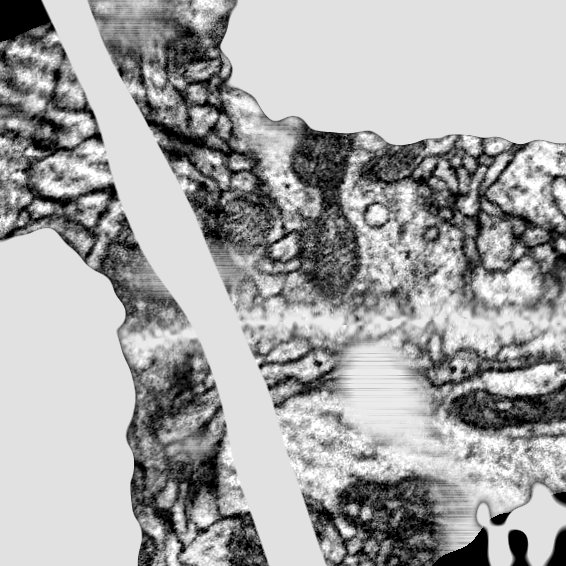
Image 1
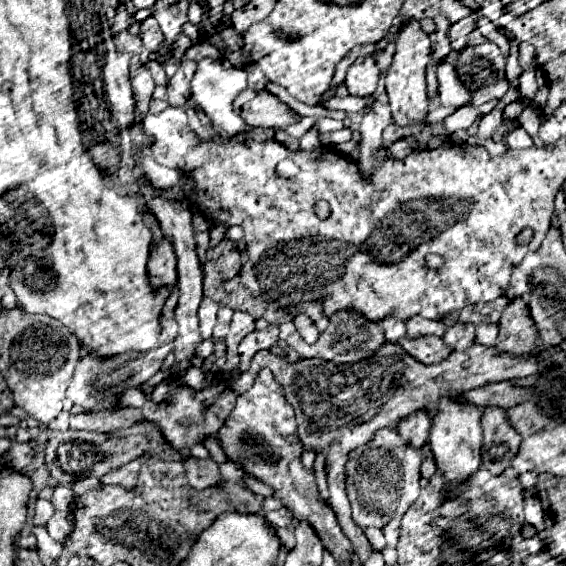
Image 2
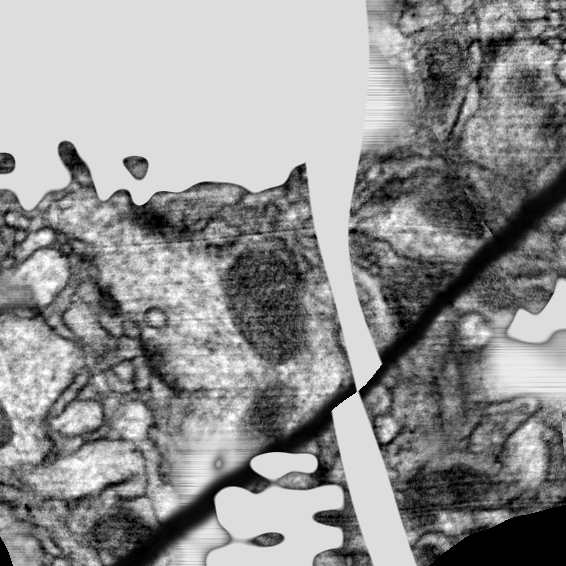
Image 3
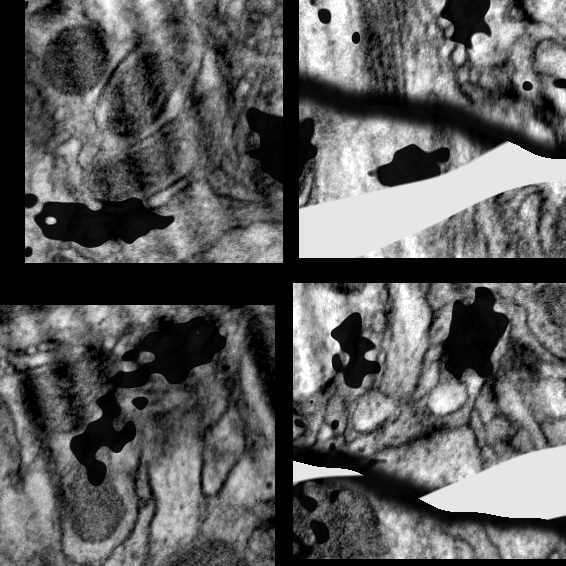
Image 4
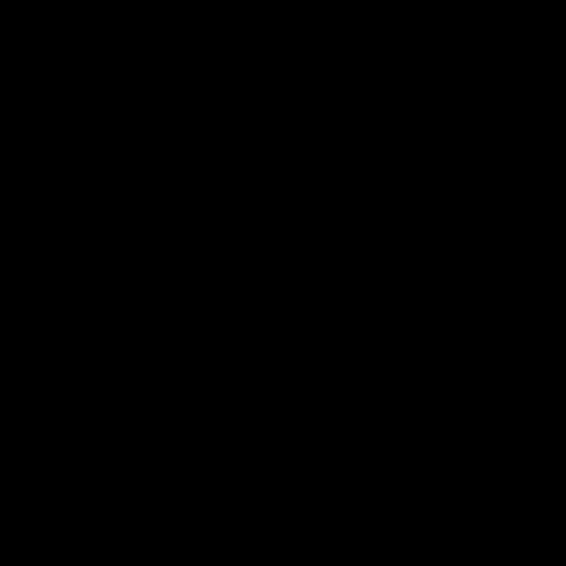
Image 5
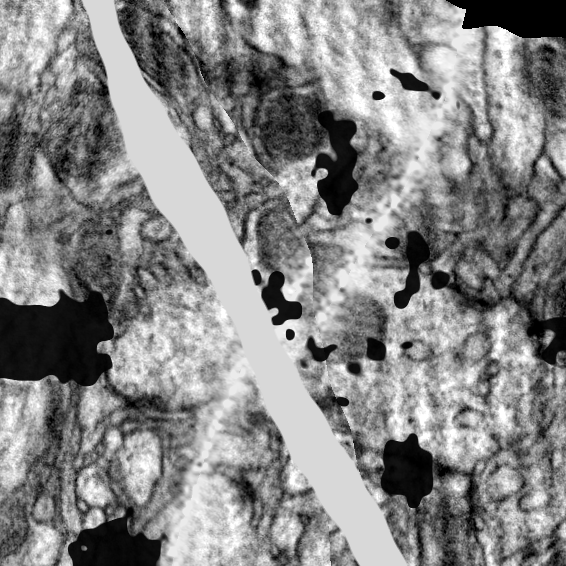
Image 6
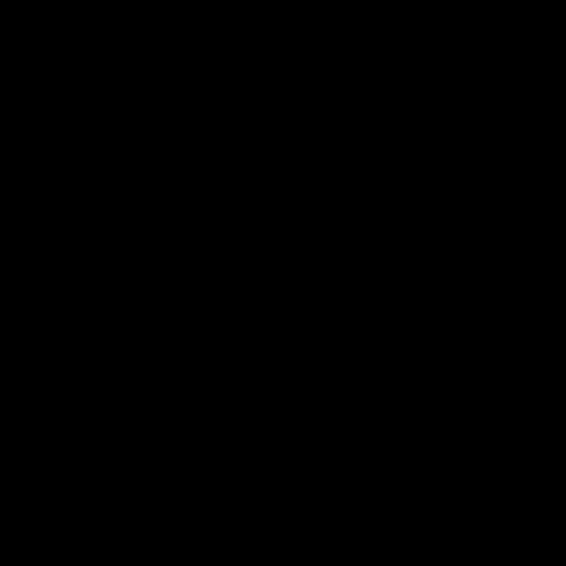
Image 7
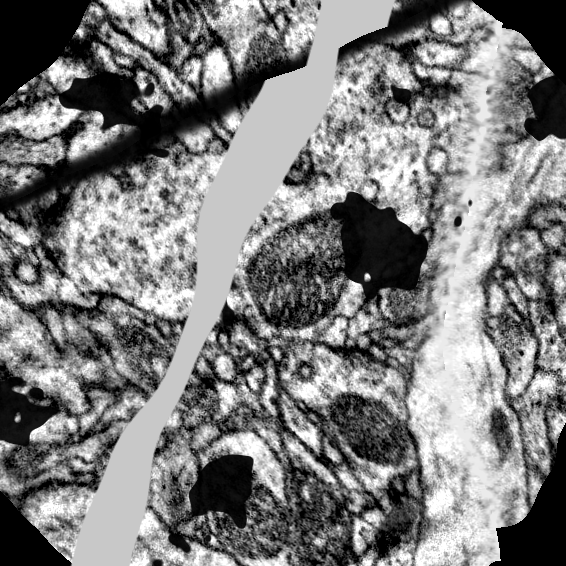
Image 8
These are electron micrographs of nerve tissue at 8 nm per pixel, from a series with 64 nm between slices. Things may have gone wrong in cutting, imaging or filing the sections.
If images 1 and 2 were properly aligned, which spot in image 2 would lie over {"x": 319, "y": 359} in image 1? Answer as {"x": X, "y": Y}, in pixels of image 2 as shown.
{"x": 193, "y": 293}

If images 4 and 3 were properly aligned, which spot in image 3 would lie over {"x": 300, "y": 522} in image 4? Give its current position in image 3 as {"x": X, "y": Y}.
{"x": 248, "y": 282}

